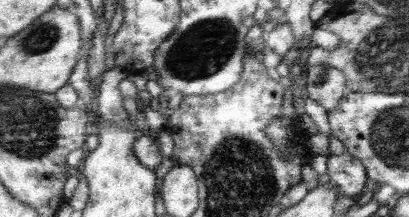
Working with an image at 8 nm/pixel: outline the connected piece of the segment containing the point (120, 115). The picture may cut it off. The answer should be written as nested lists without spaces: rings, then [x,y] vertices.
[[[115,67],[107,70],[101,80],[98,113],[103,122],[112,121],[117,126],[129,124],[129,112],[122,108],[123,98],[118,88],[119,83],[129,77],[129,74],[121,68]]]

